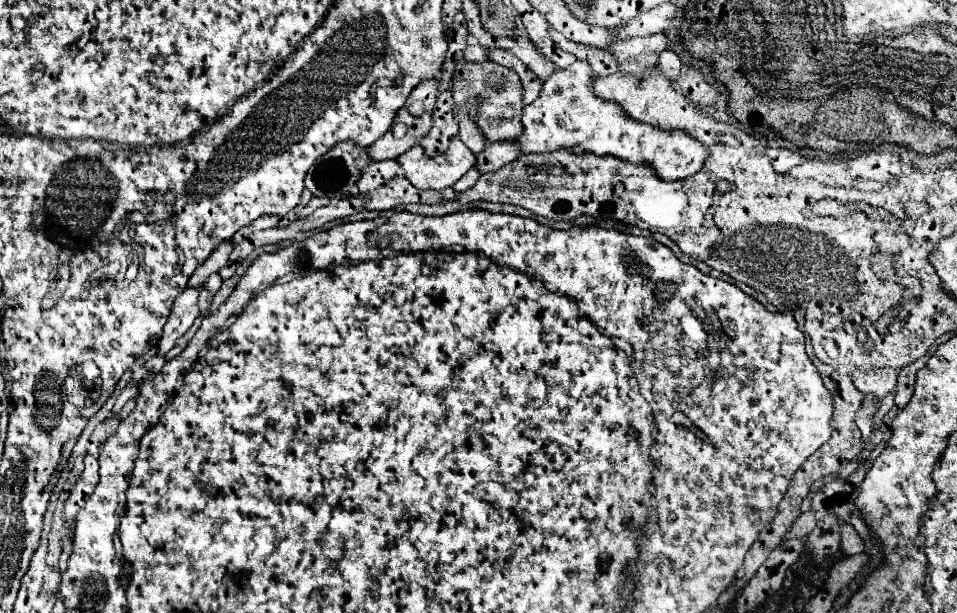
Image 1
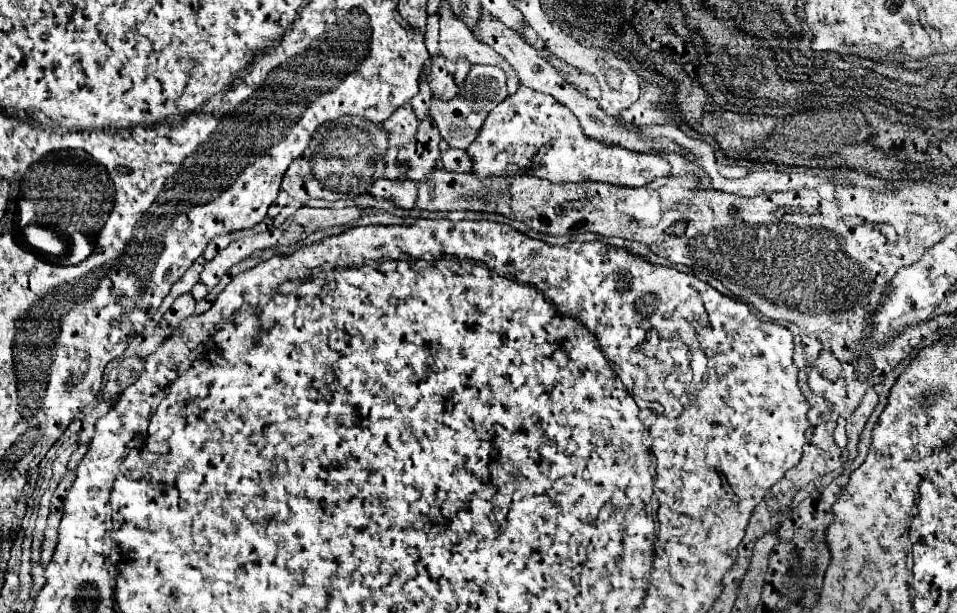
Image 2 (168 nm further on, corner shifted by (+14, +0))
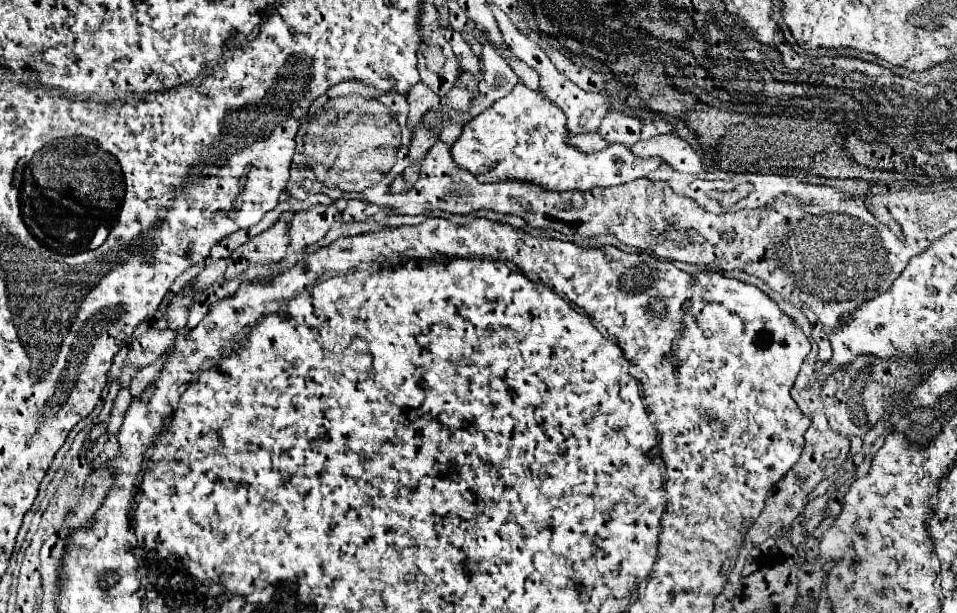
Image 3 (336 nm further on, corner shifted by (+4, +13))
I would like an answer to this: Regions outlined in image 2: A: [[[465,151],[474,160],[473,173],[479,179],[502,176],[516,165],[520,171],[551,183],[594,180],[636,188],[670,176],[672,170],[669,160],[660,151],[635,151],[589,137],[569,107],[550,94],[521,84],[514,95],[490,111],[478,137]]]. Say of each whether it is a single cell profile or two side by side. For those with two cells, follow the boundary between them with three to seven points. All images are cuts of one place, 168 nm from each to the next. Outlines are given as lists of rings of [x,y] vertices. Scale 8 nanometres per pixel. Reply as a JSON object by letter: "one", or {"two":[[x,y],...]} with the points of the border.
{"A":"one"}

